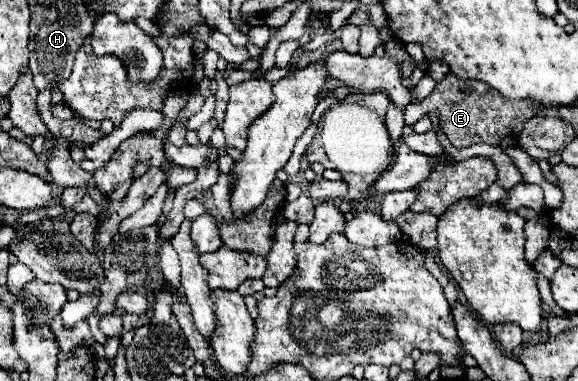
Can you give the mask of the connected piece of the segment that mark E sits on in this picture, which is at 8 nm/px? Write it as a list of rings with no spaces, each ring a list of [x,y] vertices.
[[[448,74],[442,82],[436,84],[434,92],[420,100],[411,102],[404,110],[404,122],[412,126],[426,114],[436,114],[438,126],[442,134],[452,142],[456,148],[466,148],[478,142],[486,142],[498,148],[518,146],[516,140],[524,128],[524,122],[534,116],[534,100],[508,100],[500,96],[492,86],[476,80],[460,80],[454,74]]]

